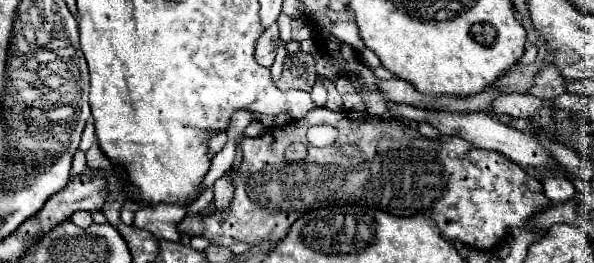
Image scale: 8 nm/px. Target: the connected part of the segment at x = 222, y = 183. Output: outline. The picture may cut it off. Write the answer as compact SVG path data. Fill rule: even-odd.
M227 171L219 180L213 185L214 197L213 203L217 209L224 211L228 208L233 197L233 187L230 183L230 171Z

